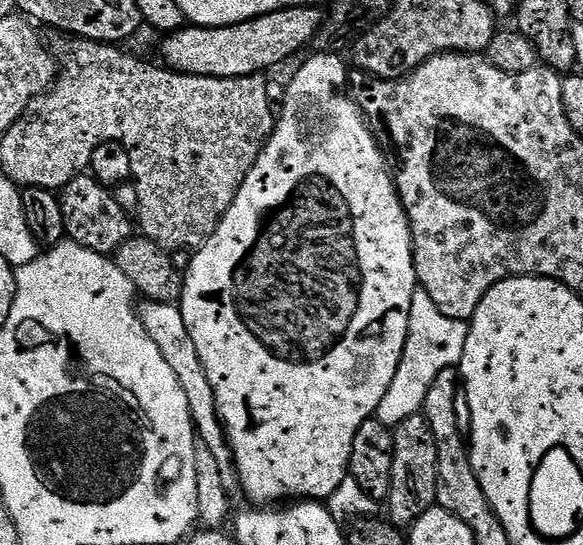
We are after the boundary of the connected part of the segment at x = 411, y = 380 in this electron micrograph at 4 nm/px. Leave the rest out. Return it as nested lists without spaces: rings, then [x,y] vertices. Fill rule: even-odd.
[[[421,288],[415,290],[408,316],[408,340],[404,344],[400,368],[396,368],[396,377],[392,379],[388,392],[384,392],[384,400],[380,400],[376,415],[378,421],[394,429],[404,424],[408,416],[421,414],[422,405],[428,396],[428,388],[432,388],[436,376],[440,376],[440,372],[445,370],[455,369],[461,363],[469,331],[467,323],[452,320],[452,316],[444,316],[436,300],[432,300],[428,292]]]

